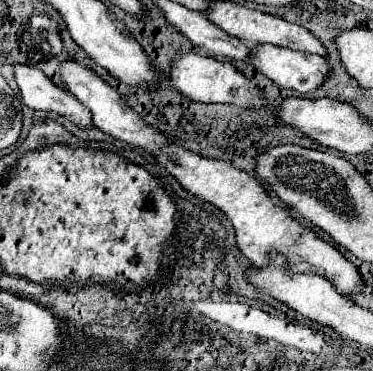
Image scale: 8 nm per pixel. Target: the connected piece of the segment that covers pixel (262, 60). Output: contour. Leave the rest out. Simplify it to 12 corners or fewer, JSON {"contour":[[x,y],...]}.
{"contour":[[253,46],[251,64],[277,86],[315,92],[323,56]]}

